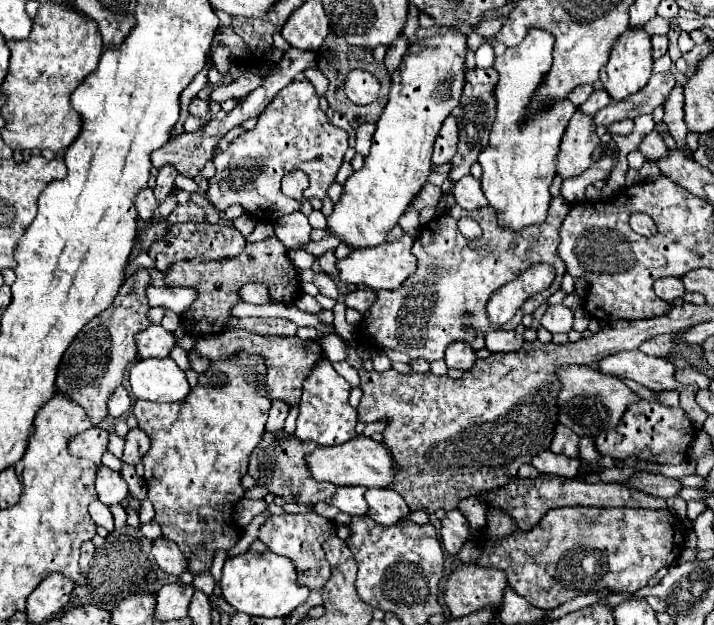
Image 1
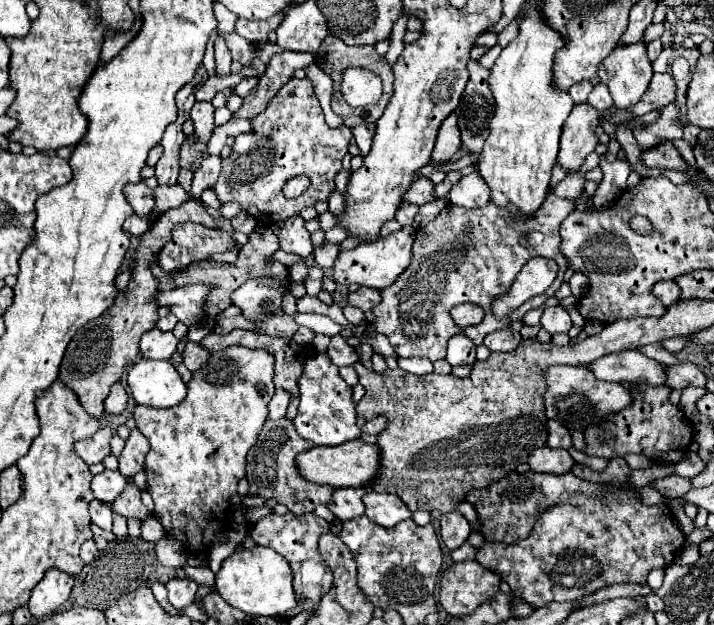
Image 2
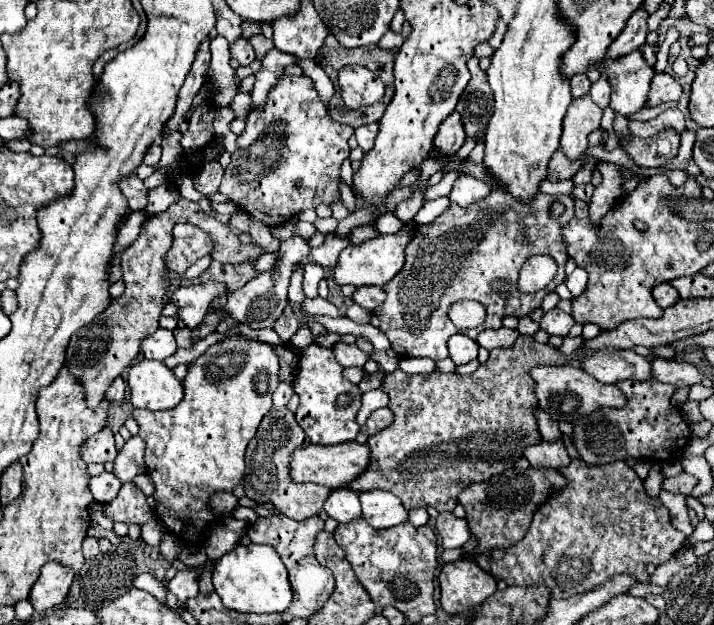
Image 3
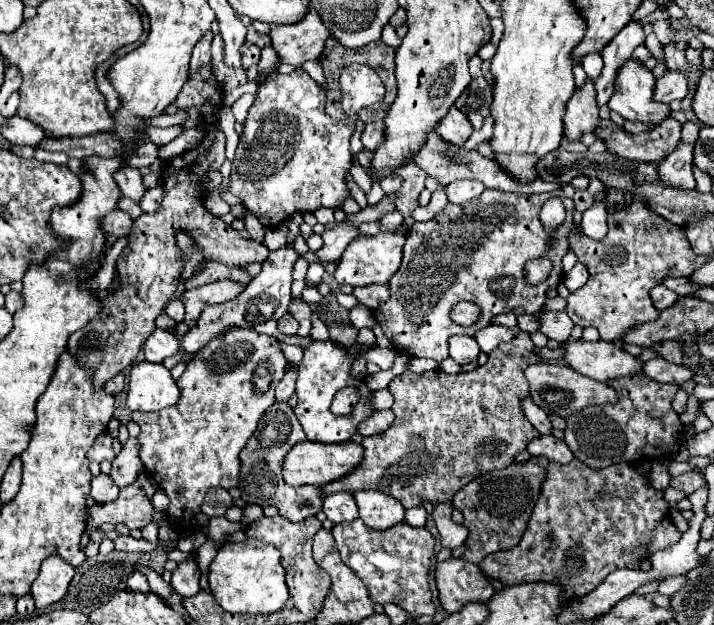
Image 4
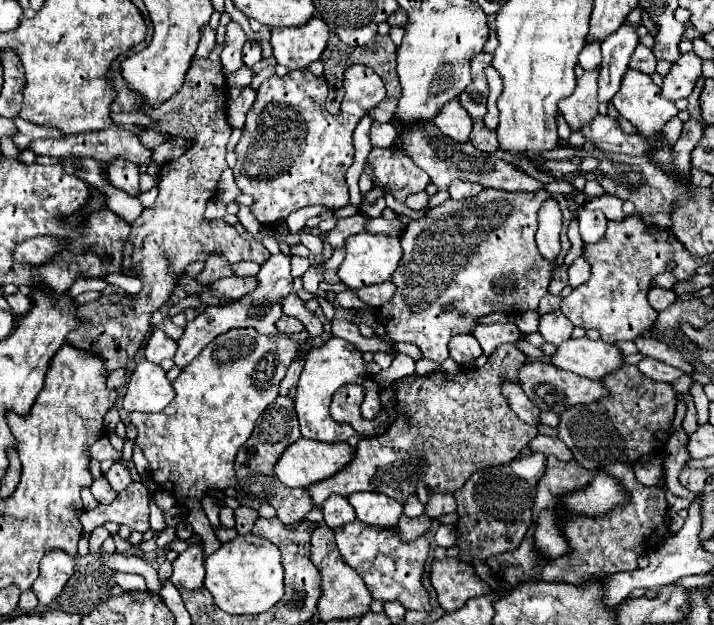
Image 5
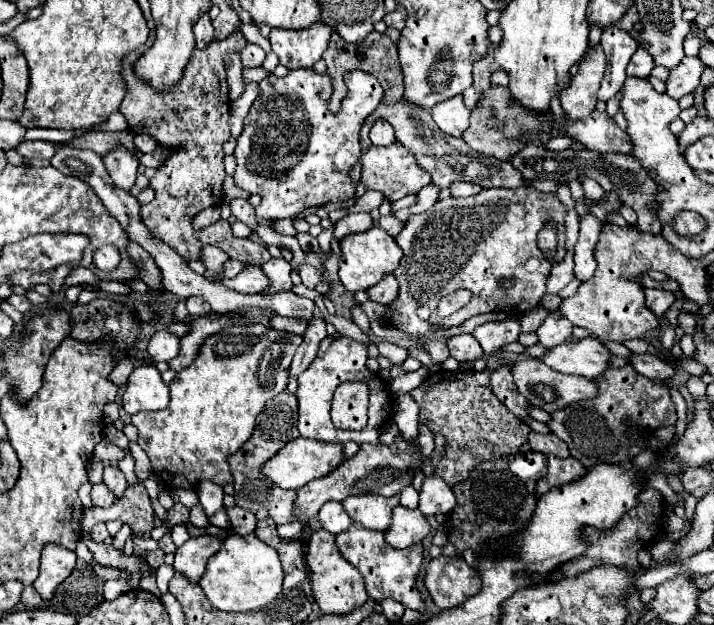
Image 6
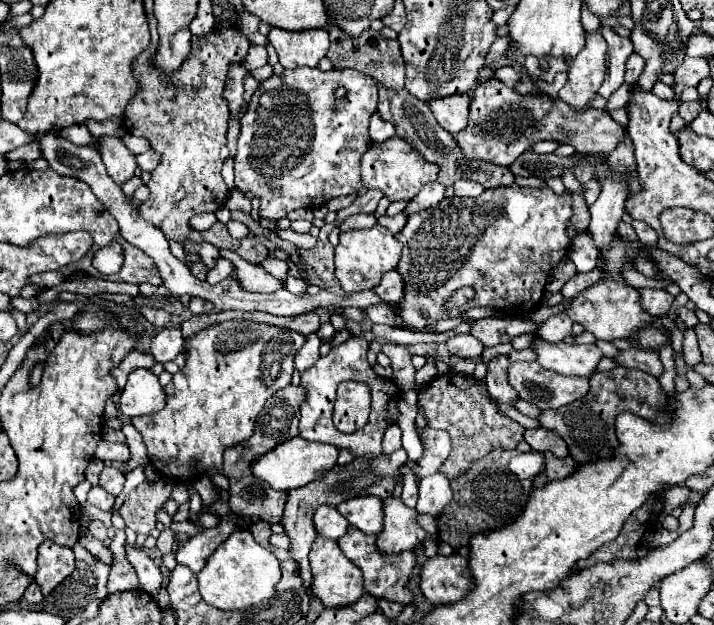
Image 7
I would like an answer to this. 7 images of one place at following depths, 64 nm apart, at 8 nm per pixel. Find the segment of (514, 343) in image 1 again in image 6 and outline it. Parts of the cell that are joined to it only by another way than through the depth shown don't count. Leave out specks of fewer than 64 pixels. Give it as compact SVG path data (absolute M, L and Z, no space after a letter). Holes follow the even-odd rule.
M504 320L504 322L488 322L478 326L472 336L480 342L484 354L498 352L504 344L516 342L520 336L520 324L516 320Z

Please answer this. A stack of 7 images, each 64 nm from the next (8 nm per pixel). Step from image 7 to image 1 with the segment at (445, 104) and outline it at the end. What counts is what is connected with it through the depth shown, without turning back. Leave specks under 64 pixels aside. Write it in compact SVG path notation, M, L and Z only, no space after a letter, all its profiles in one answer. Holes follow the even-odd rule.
M448 116L436 136L436 144L434 144L434 154L432 154L432 164L440 166L440 164L448 164L454 154L456 154L456 142L458 142L458 126L456 126L456 118Z

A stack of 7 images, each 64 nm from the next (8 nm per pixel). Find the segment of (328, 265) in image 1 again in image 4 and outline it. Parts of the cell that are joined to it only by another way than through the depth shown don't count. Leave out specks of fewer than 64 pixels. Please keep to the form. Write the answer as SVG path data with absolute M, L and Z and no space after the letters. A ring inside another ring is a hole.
M340 222L322 234L324 246L320 250L316 250L314 254L322 264L334 264L340 260L342 252L350 244L350 240L354 240L356 236L358 236L358 228Z

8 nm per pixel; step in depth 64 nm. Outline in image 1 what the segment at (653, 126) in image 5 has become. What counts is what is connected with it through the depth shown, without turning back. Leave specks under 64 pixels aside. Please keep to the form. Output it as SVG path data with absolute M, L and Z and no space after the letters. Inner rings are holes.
M632 28L628 32L624 32L624 36L620 36L620 40L616 40L616 44L612 46L608 64L600 70L600 82L604 84L606 92L614 98L614 100L624 100L630 94L638 92L650 78L652 74L652 42L650 42L650 34L644 32L644 28Z

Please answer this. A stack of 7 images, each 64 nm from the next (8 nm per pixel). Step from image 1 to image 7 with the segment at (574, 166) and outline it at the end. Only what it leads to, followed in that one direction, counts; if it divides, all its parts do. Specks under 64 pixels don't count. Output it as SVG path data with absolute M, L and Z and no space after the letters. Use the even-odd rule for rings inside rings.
M588 34L580 56L568 60L566 64L570 70L568 82L560 90L560 100L578 112L584 112L590 108L590 102L596 96L596 90L600 88L606 72L606 42L602 34Z

